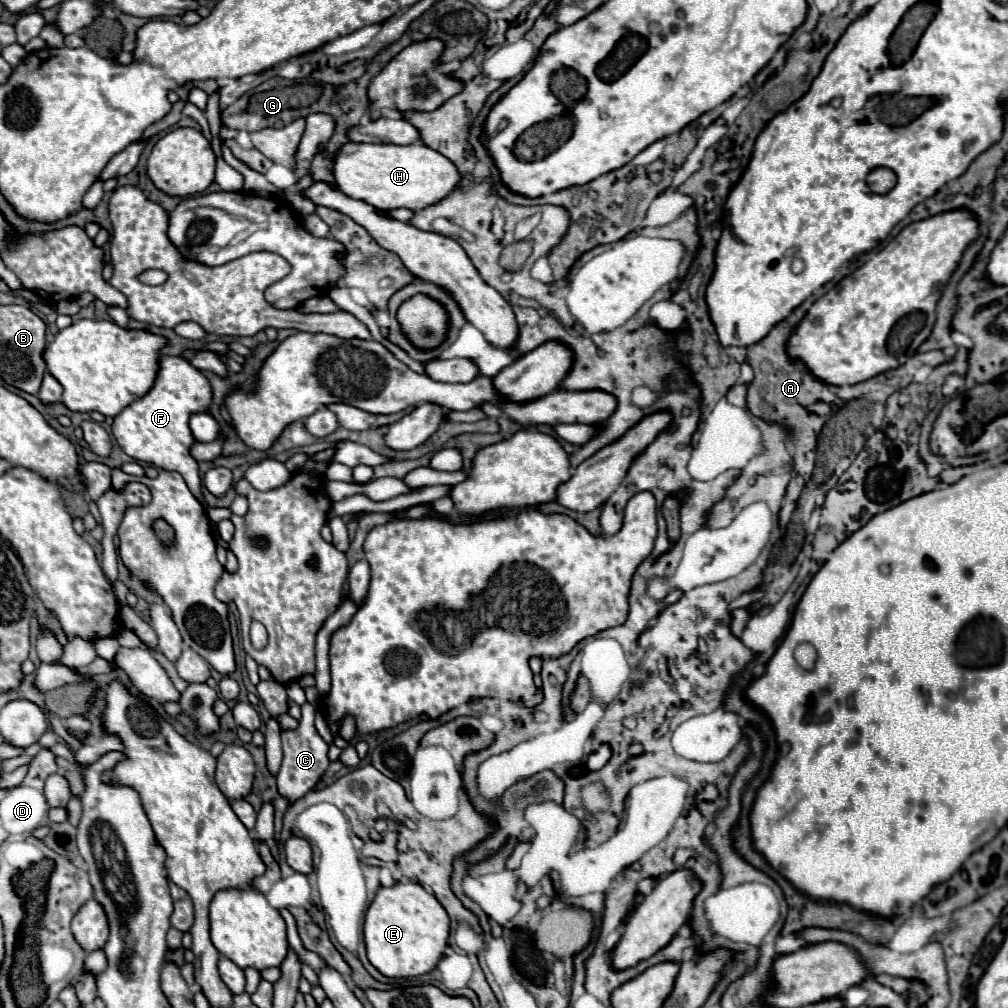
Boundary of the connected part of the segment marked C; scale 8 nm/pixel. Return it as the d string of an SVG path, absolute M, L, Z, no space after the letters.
M306 702L301 706L301 719L296 730L286 730L282 732L282 750L284 750L284 760L280 766L280 772L276 776L276 786L278 794L288 802L294 804L298 798L302 798L306 792L310 792L320 776L326 772L330 760L328 760L328 744L318 736L314 726L317 708Z

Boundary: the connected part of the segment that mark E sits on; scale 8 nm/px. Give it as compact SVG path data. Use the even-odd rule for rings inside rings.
M412 880L378 888L364 920L364 944L370 964L388 978L422 976L436 968L448 946L450 920L434 894Z

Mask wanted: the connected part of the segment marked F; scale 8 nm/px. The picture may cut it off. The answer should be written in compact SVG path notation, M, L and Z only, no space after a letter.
M160 356L160 368L152 388L140 398L124 408L112 424L112 434L118 446L136 462L148 462L162 470L180 472L196 498L202 498L202 484L198 474L198 462L190 456L190 446L194 444L188 418L194 412L208 412L212 400L212 388L208 378L190 366L188 360L178 356Z

